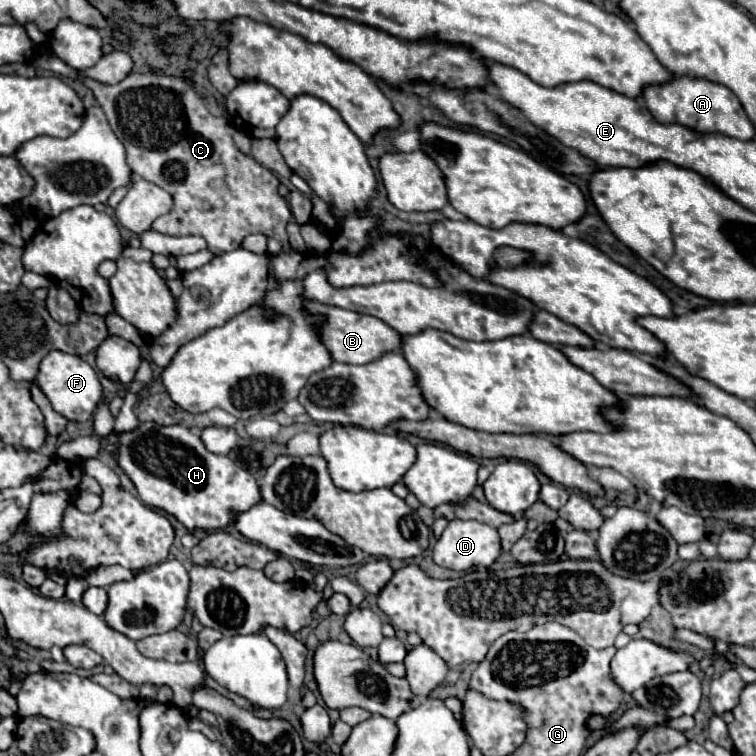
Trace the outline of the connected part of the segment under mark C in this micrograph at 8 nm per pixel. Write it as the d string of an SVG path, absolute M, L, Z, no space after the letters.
M129 74L125 80L121 80L119 84L113 84L113 86L107 86L107 84L101 84L101 82L89 80L89 78L79 78L79 80L81 80L85 86L89 86L89 88L93 90L93 94L95 94L99 106L103 108L103 112L105 112L105 116L107 116L107 120L109 120L109 126L111 126L113 134L121 140L121 144L125 144L127 164L129 164L131 172L137 174L137 176L141 176L141 178L145 178L145 180L149 180L149 182L153 182L153 184L157 184L159 188L165 188L165 190L173 196L173 200L175 200L173 210L171 210L169 214L157 218L157 220L153 222L151 230L161 232L161 234L167 234L167 236L187 236L187 234L203 236L203 238L207 240L207 246L209 246L209 250L211 250L213 254L221 254L221 252L237 250L237 248L241 248L241 242L243 242L245 236L249 236L249 234L257 234L257 232L267 234L267 236L271 236L271 238L277 238L277 240L285 246L283 250L291 250L291 246L289 246L289 242L287 242L287 234L285 234L285 226L287 226L287 222L291 220L291 210L289 210L287 202L285 202L285 200L279 196L279 192L277 192L277 186L279 186L277 176L275 176L269 168L261 166L261 164L255 162L251 156L245 156L243 152L239 152L239 150L235 148L235 144L233 144L233 132L235 132L235 126L233 126L231 118L209 114L209 110L207 110L203 98L201 98L201 96L199 96L199 94L197 94L197 92L195 92L195 90L183 80L183 78L175 78L175 76L157 76L157 74Z

